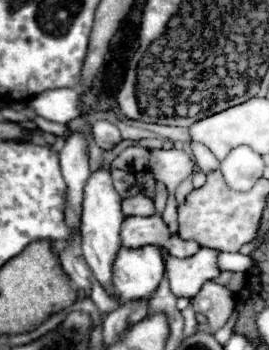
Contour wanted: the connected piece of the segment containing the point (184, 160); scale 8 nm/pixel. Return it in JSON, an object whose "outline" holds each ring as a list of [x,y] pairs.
{"outline":[[[152,150],[150,164],[154,178],[164,182],[170,192],[176,190],[176,186],[192,174],[194,162],[192,158],[182,150]]]}

